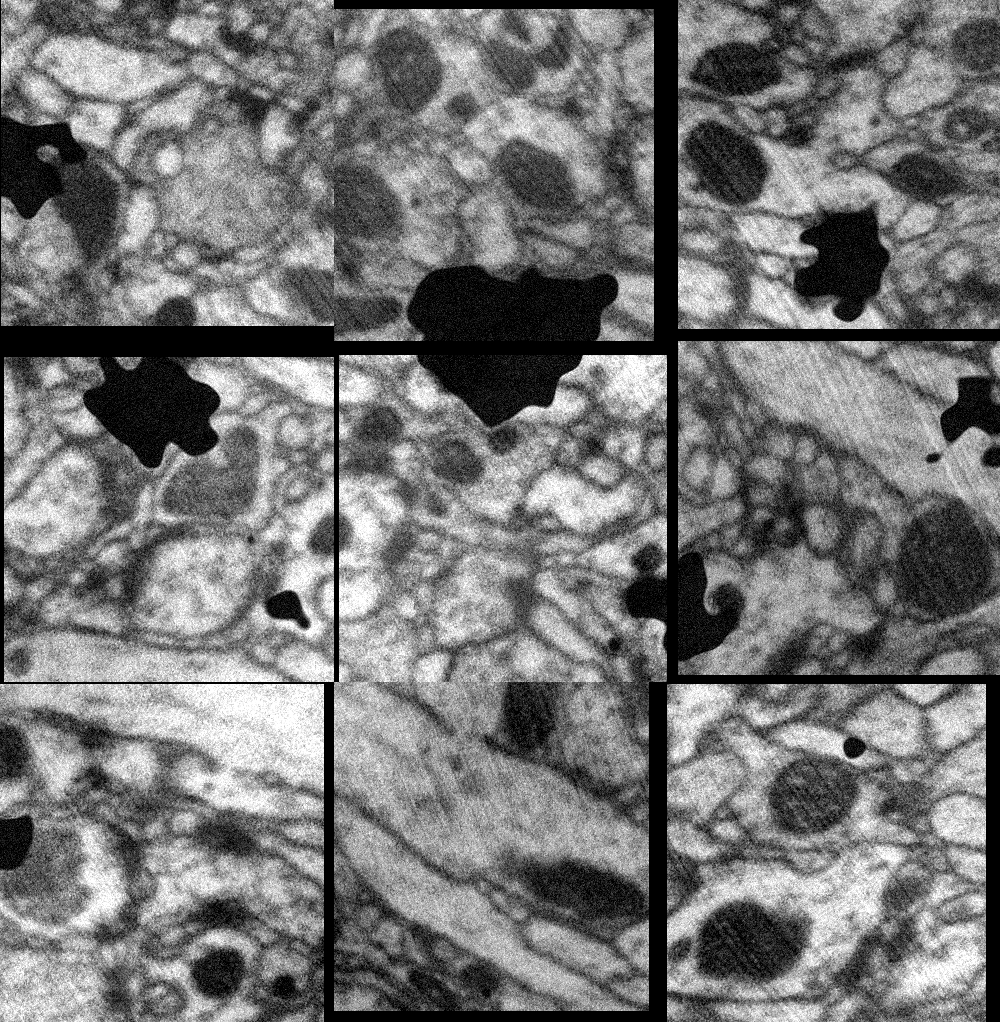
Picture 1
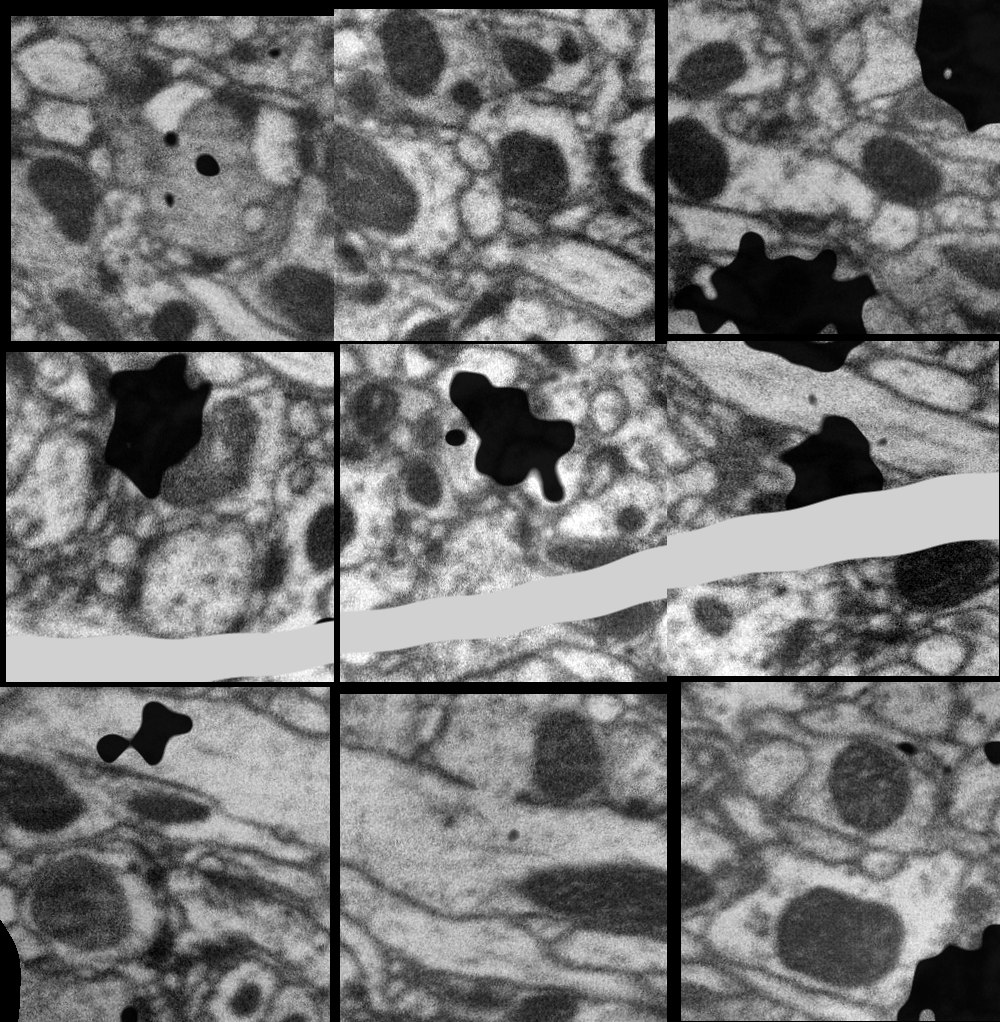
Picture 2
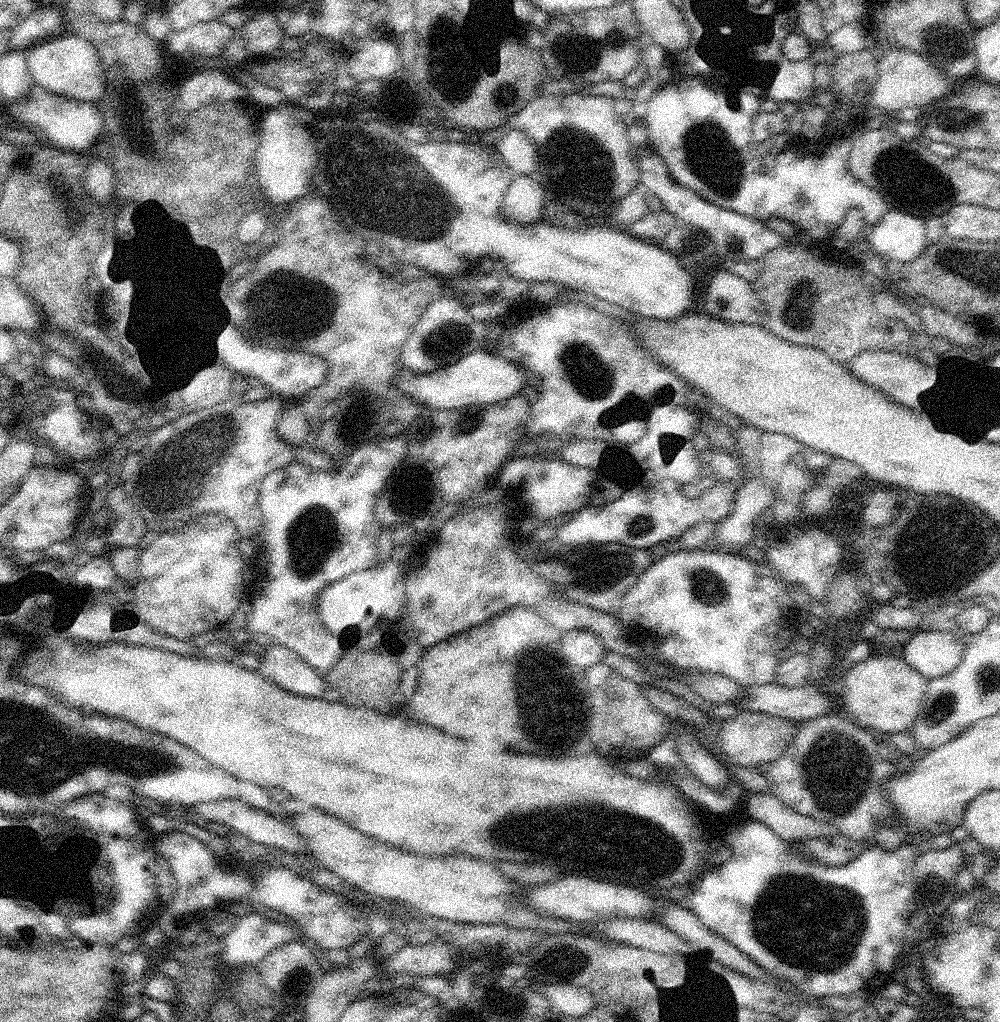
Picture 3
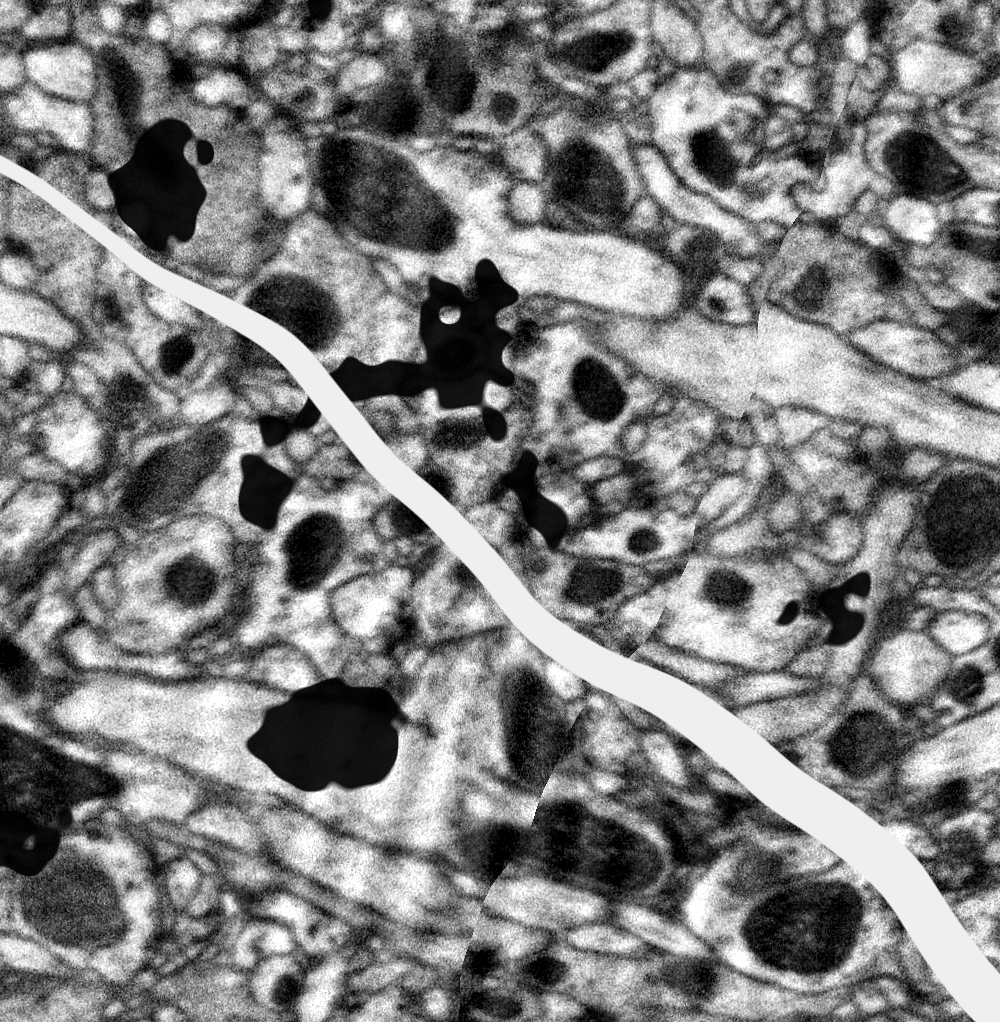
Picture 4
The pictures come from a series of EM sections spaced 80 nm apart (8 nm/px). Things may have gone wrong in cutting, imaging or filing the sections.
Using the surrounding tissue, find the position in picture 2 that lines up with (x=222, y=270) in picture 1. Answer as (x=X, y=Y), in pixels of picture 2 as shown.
(x=219, y=276)

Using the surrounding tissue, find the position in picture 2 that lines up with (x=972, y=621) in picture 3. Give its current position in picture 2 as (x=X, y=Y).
(x=973, y=624)

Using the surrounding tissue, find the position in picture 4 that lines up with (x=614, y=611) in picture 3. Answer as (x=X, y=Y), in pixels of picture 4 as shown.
(x=608, y=625)

